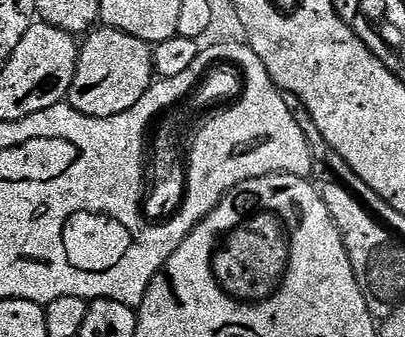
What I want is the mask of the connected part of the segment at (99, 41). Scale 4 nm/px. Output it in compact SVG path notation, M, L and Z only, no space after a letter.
M104 26L94 27L84 40L77 54L77 69L67 103L91 118L111 118L131 110L155 83L152 47L139 38L131 38L131 34Z

